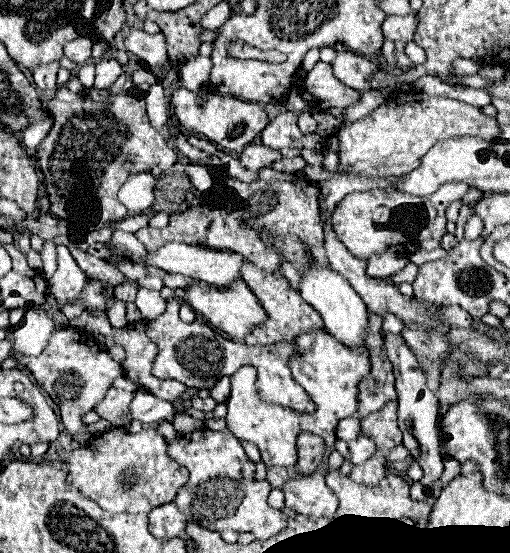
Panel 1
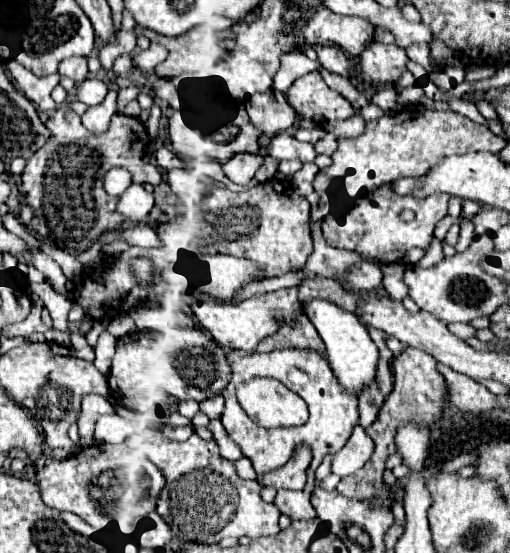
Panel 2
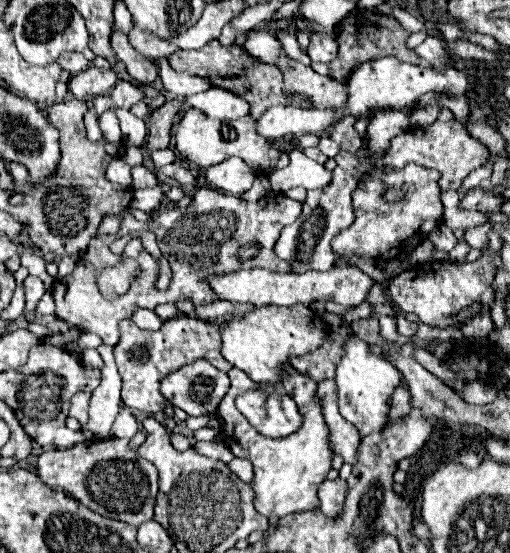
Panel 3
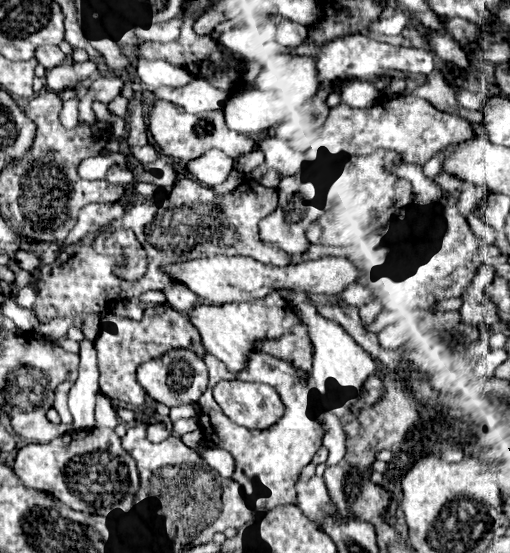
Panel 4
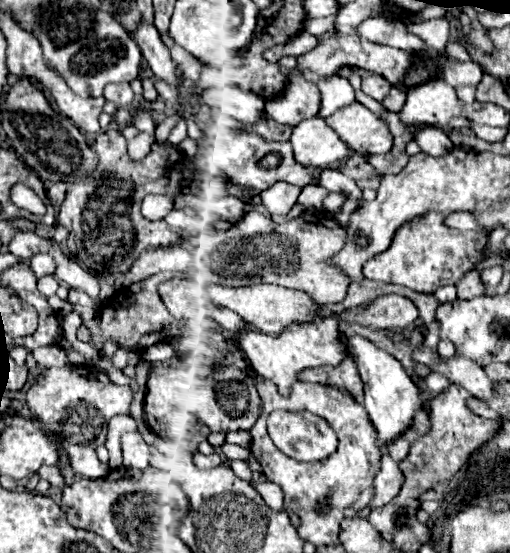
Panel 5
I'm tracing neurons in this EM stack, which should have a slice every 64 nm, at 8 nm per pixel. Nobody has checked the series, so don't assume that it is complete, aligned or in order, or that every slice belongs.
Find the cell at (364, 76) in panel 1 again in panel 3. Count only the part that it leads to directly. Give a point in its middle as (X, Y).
(322, 48)

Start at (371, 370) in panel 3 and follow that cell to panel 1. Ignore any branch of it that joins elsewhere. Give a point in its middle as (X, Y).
(346, 318)

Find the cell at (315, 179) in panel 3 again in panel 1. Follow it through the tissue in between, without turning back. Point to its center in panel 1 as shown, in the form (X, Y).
(282, 133)

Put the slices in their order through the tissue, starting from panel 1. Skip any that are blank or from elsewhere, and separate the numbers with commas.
1, 2, 5, 4, 3

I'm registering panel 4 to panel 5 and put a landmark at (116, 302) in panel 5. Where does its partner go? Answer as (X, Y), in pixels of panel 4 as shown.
(58, 265)

